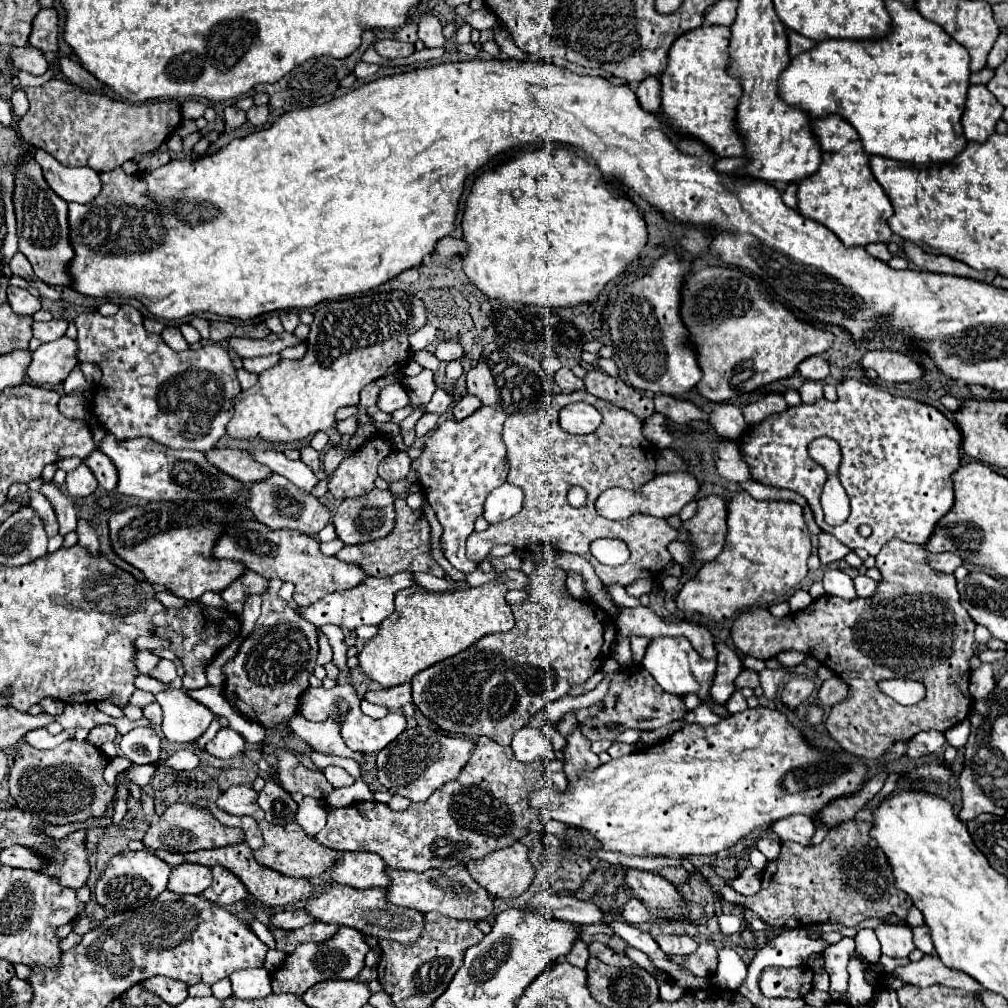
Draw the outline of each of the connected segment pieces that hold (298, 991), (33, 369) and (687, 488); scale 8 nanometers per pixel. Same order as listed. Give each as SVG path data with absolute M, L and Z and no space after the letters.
M340 927L330 939L322 943L302 943L290 955L286 955L286 963L272 973L272 991L274 993L292 993L302 997L312 985L328 979L354 979L364 969L364 957L368 953L368 945L364 935L352 927Z
M60 337L50 343L42 343L28 365L28 379L34 385L60 385L72 373L76 359L76 341Z
M664 473L644 483L638 491L630 491L622 487L612 487L604 491L596 499L596 511L606 519L628 519L630 515L636 513L644 513L652 517L670 517L670 515L678 515L680 509L686 503L690 503L696 493L698 493L698 481L690 473Z

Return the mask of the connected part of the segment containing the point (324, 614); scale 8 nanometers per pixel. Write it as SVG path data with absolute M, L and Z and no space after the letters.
M406 571L400 575L392 575L392 577L382 577L382 579L370 577L370 579L362 581L358 587L334 591L334 593L326 595L324 599L312 603L310 607L298 607L296 611L300 613L300 617L304 617L306 621L310 621L316 627L322 627L326 623L334 623L334 625L348 627L348 629L356 629L360 625L380 625L382 619L386 619L394 611L396 591L400 591L404 587L412 587L412 585L416 585L416 583L412 581L412 575Z

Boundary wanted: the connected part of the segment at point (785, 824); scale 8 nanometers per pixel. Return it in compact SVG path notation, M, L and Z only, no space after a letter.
M790 815L790 817L778 819L776 823L772 823L770 829L782 841L796 841L796 843L804 843L804 845L808 845L810 837L816 831L812 819L806 815Z

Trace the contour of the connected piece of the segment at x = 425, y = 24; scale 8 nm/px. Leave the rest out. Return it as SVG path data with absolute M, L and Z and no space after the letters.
M422 15L418 23L418 37L426 43L426 47L444 47L444 35L442 35L442 23L436 15Z

